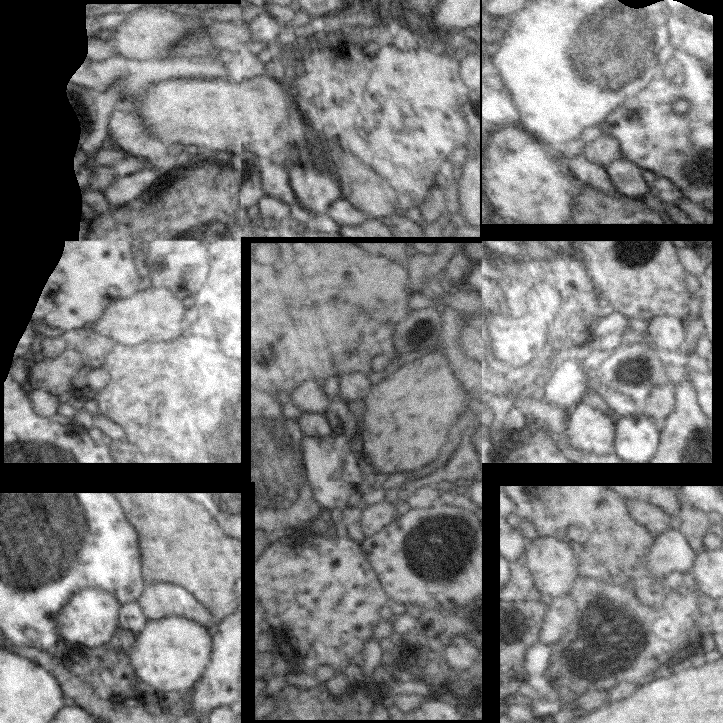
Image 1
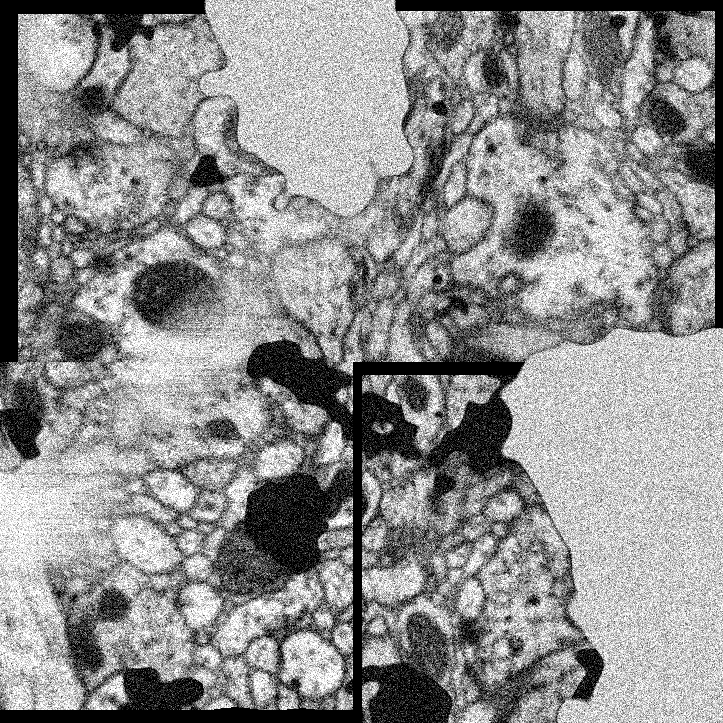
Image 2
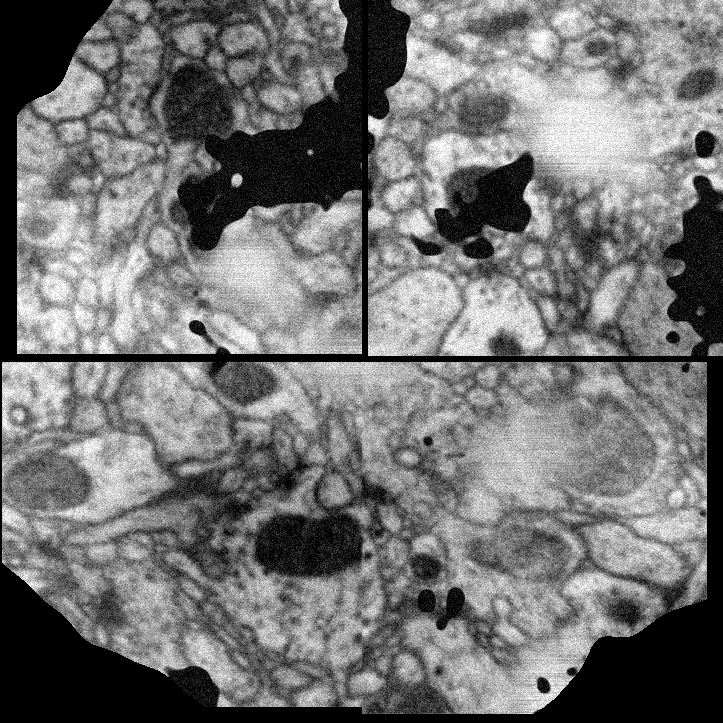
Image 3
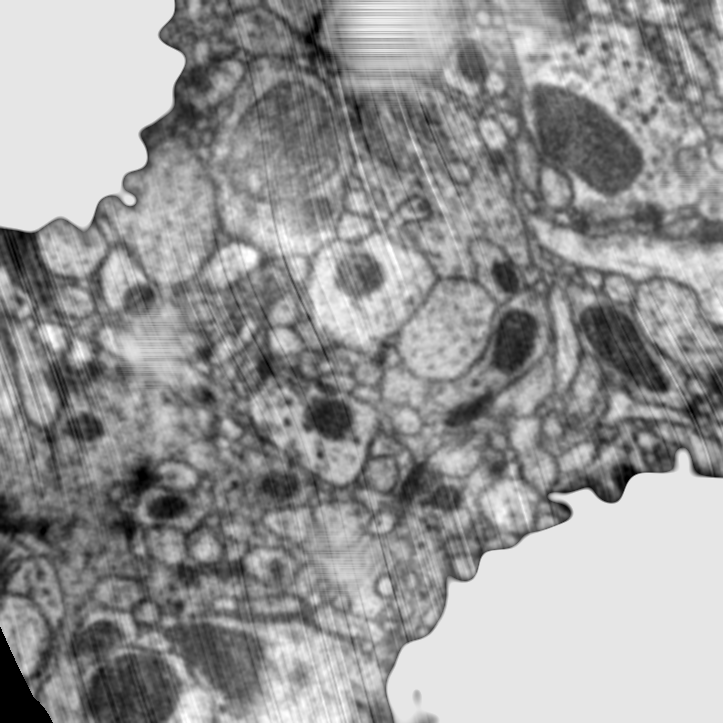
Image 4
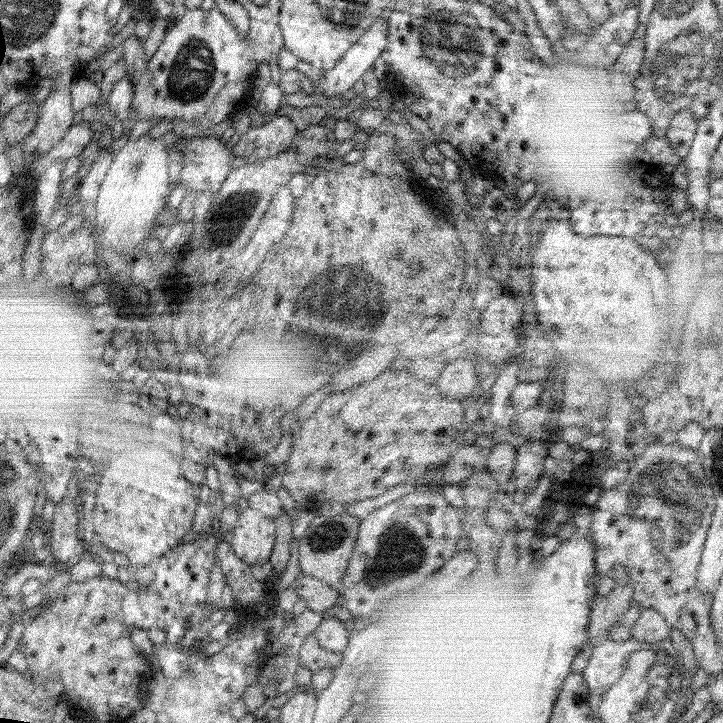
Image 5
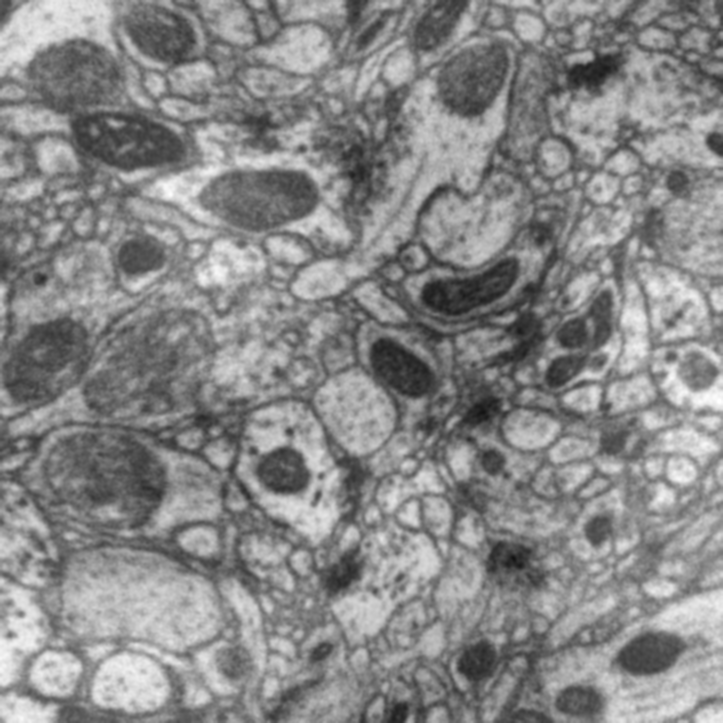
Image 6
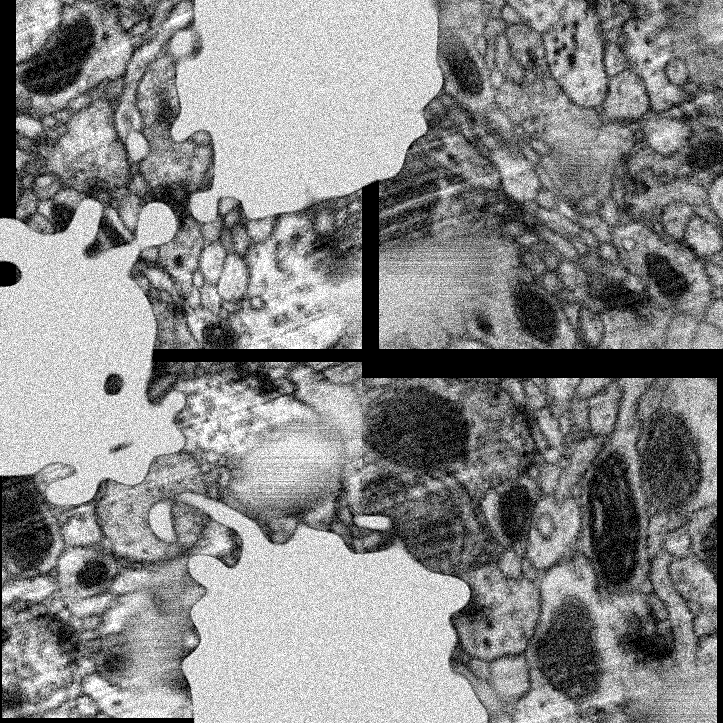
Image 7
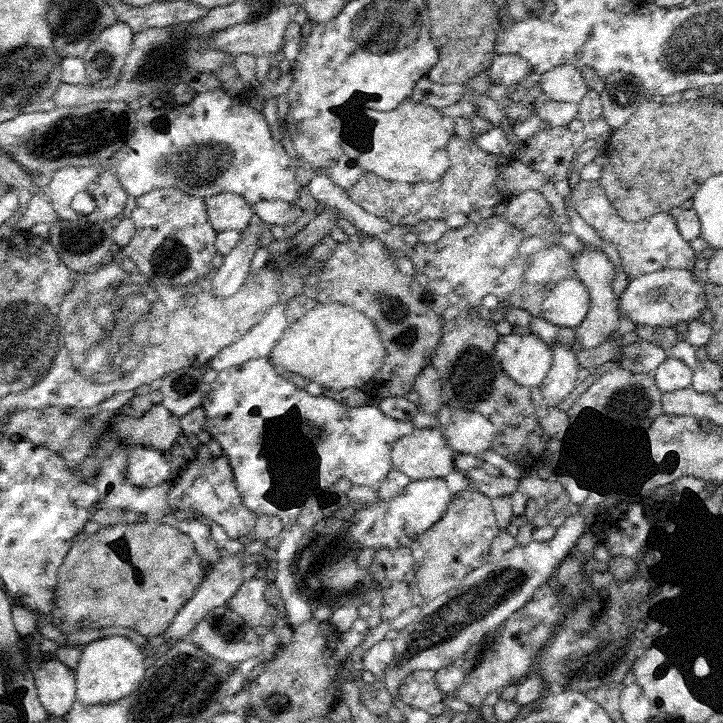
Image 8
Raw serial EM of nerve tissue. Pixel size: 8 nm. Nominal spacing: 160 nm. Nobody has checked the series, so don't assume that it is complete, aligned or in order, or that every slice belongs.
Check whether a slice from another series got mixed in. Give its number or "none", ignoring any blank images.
5

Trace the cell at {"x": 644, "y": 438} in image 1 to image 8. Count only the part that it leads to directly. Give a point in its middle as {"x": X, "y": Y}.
{"x": 567, "y": 305}

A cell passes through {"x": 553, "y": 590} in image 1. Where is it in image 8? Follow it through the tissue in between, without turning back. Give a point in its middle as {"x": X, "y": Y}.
{"x": 425, "y": 452}

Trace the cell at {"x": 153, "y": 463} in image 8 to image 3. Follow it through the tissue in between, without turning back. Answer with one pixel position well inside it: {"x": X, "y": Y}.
{"x": 610, "y": 291}

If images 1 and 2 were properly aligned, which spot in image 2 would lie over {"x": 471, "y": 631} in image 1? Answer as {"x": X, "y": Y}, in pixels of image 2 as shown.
{"x": 80, "y": 320}

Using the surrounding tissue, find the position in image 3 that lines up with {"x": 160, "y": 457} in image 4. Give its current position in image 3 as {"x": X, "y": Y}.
{"x": 613, "y": 93}

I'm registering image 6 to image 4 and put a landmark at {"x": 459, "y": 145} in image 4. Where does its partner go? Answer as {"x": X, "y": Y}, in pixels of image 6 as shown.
{"x": 200, "y": 301}

